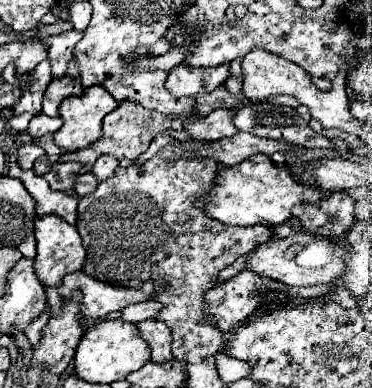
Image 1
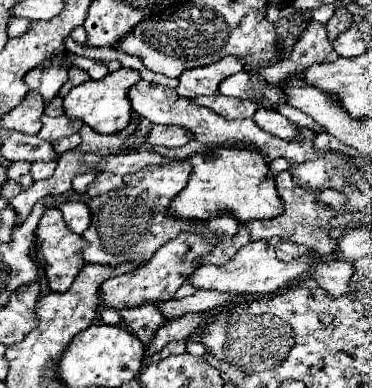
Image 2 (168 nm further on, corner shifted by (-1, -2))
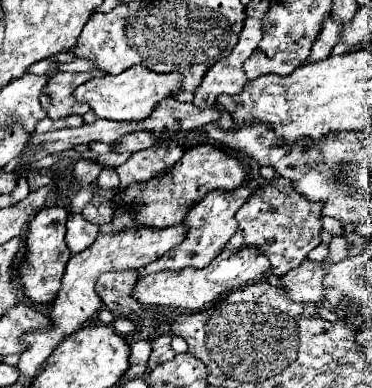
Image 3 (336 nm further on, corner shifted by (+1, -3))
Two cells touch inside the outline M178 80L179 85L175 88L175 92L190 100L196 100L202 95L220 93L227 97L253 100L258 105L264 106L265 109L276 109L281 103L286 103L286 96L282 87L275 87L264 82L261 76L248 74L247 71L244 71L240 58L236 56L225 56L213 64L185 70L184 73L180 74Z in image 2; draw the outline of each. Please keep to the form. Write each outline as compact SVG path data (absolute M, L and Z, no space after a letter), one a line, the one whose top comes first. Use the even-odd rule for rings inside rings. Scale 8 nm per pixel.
M225 56L213 64L185 70L178 77L179 85L175 92L190 100L196 100L202 95L215 95L221 81L241 71L244 71L244 67L240 58Z
M247 71L236 72L232 76L225 78L224 81L221 81L218 93L227 97L253 100L258 105L264 106L265 109L276 109L281 103L286 103L286 96L282 87L268 84L263 81L263 77L248 74Z

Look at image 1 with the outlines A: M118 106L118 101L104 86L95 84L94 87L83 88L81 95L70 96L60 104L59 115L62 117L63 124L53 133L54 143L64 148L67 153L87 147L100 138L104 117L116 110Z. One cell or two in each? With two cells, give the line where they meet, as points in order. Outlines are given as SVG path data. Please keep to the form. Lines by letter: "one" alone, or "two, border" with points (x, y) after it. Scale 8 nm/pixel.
A: one

